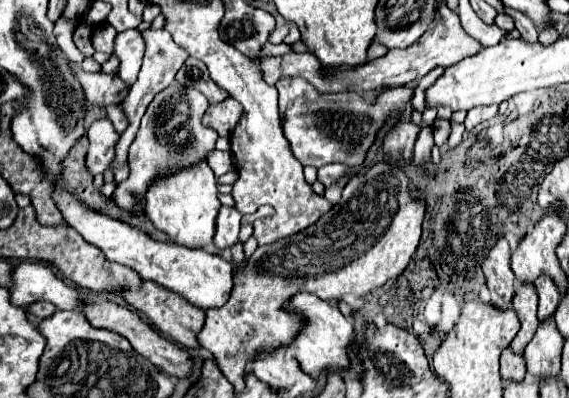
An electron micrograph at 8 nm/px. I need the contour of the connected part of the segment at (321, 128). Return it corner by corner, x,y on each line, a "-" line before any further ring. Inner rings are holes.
283,77
275,87
279,91
281,123
291,151
303,165
313,167
327,163
345,163
351,167
361,165
389,113
401,113
413,95
409,87
395,87
381,93
375,105
367,105
357,93
319,93
301,77

